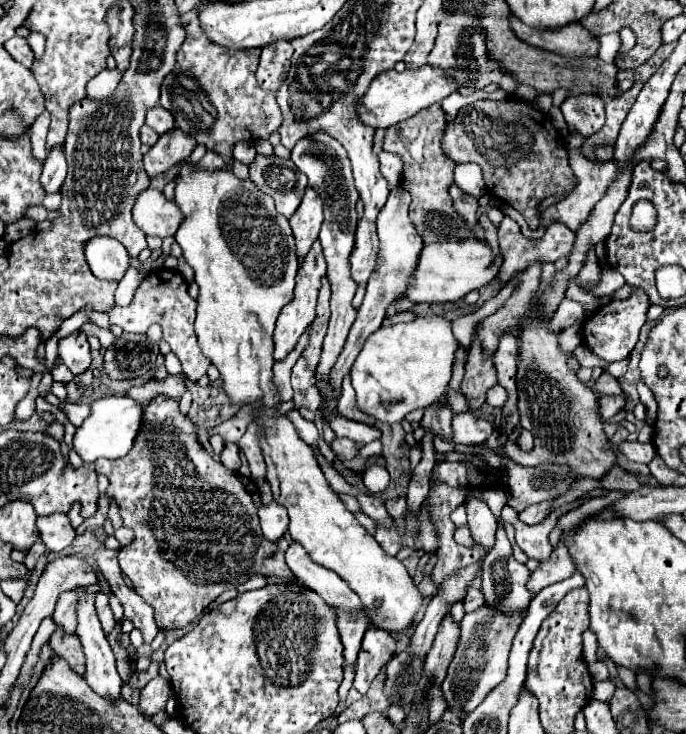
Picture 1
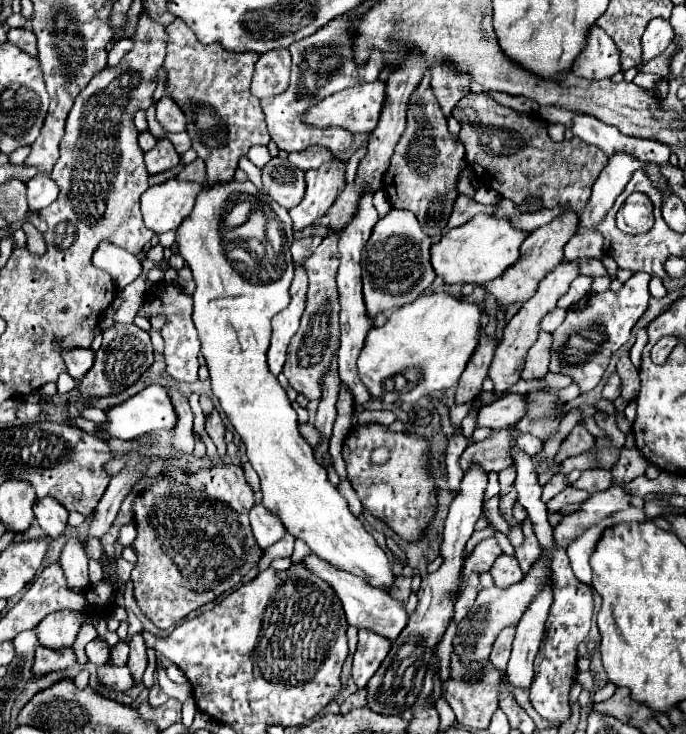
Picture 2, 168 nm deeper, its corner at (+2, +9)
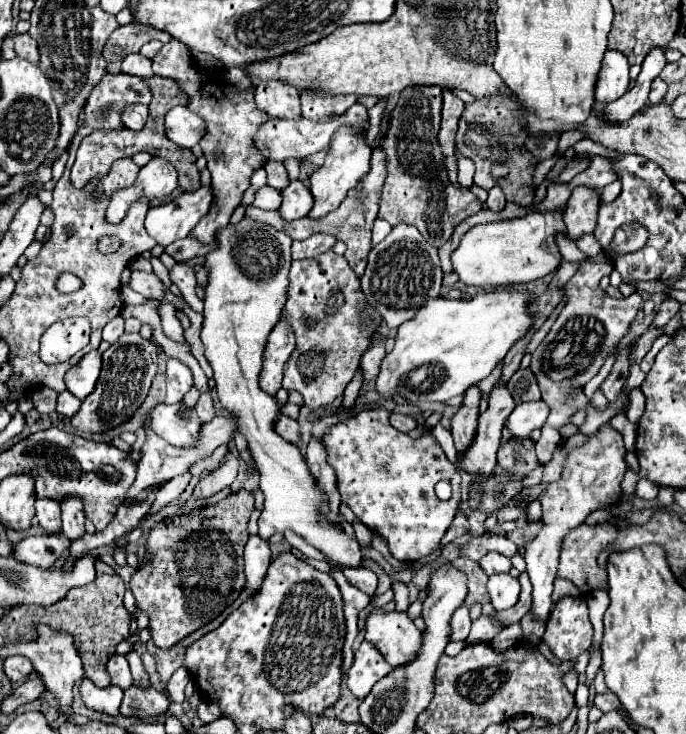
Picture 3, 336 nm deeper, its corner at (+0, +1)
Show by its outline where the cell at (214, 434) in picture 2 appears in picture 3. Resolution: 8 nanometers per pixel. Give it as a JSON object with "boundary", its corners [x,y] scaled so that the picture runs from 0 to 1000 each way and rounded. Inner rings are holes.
{"boundary":[[[299,535],[299,538],[293,538],[293,541],[290,541],[284,560],[287,560],[287,565],[293,568],[293,574],[296,574],[296,576],[302,576],[302,574],[308,574],[308,571],[313,568],[310,544],[308,544],[308,538],[305,538],[305,535]]]}

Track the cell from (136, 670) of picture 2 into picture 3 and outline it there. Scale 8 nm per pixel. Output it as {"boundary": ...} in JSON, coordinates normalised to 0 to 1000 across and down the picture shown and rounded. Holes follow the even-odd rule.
{"boundary":[[[194,931],[182,939],[182,950],[176,958],[176,974],[188,977],[226,977],[232,971],[243,971],[246,952],[229,941],[226,936],[203,936]]]}

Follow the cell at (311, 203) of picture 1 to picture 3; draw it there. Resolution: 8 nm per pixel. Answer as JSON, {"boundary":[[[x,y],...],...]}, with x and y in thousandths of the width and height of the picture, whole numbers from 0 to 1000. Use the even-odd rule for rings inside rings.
{"boundary":[[[497,176],[491,187],[485,187],[480,211],[474,222],[453,238],[453,266],[459,271],[456,285],[450,287],[450,298],[471,298],[477,290],[494,282],[494,277],[503,271],[506,260],[520,252],[520,247],[538,233],[538,217],[541,217],[541,200],[532,195],[532,187],[520,187],[517,181],[509,181],[509,176]]]}

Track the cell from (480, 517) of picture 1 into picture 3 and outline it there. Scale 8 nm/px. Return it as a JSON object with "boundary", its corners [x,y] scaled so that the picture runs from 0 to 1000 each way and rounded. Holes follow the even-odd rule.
{"boundary":[[[710,753],[701,764],[698,764],[701,775],[710,781],[710,783],[724,783],[724,781],[742,781],[745,775],[745,764],[730,756],[730,753]]]}

